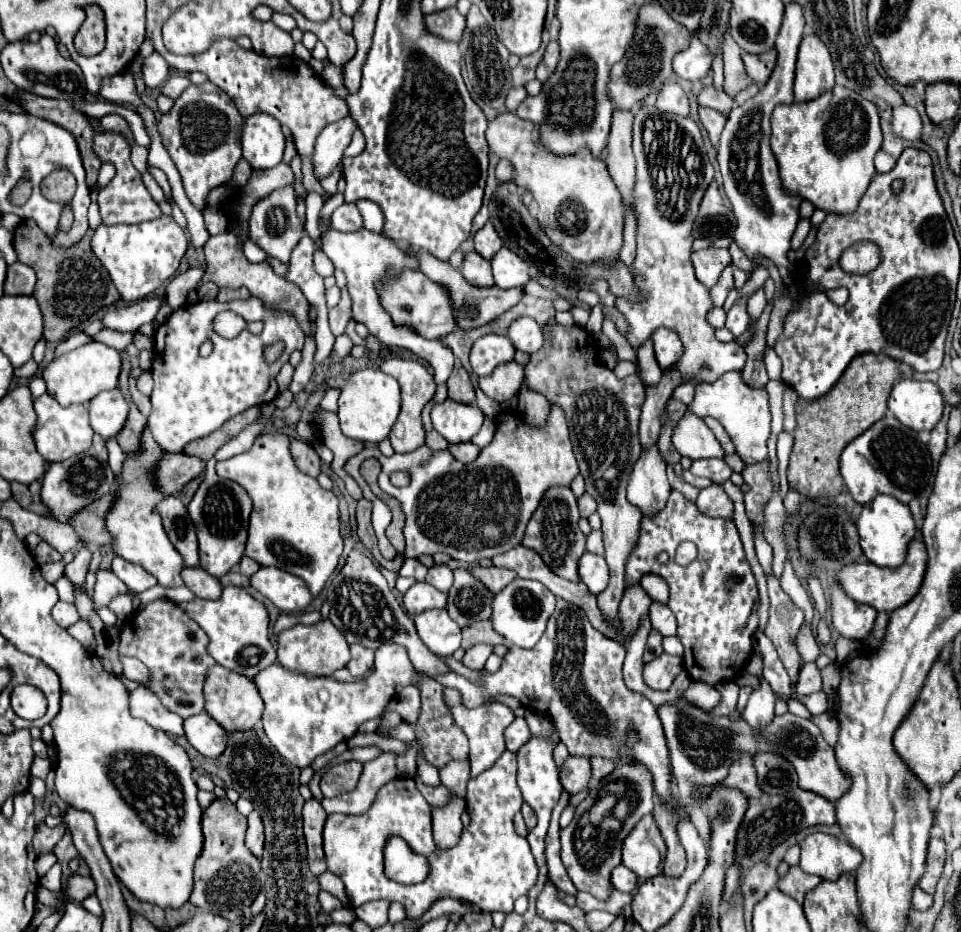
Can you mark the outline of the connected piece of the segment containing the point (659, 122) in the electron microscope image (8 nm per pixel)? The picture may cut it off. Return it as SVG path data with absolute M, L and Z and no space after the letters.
M642 105L634 115L634 141L632 149L636 155L636 193L634 205L638 211L638 255L634 261L634 269L640 275L636 285L644 293L644 301L632 303L626 297L616 299L618 311L628 319L630 333L628 342L636 350L646 341L651 334L660 327L672 329L680 335L684 343L684 355L676 363L676 367L686 373L694 375L698 383L712 383L720 375L728 371L742 371L746 365L746 351L740 345L726 345L714 337L714 327L708 323L708 313L714 309L710 291L698 283L694 277L694 267L690 261L692 253L692 223L698 217L700 201L704 197L704 189L714 181L714 167L708 159L702 133L698 125L690 117L680 117L672 113L660 113L656 105Z

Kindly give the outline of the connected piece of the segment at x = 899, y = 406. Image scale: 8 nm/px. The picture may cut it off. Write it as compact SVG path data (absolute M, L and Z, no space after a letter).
M900 379L888 399L888 409L914 431L932 431L942 417L940 389L930 381Z

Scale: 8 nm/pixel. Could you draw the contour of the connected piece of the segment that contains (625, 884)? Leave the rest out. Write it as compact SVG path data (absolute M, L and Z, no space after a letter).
M618 865L616 869L612 869L610 881L612 881L612 887L616 891L622 891L622 893L632 893L636 889L636 885L638 885L636 873L632 873L630 869L626 869L624 865Z

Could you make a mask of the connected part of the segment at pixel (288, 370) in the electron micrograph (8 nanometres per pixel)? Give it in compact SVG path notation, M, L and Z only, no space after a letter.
M286 363L286 365L280 369L280 373L278 373L278 377L276 377L280 391L288 389L288 383L290 383L290 379L292 379L292 373L294 373L294 367L292 367L290 363Z

